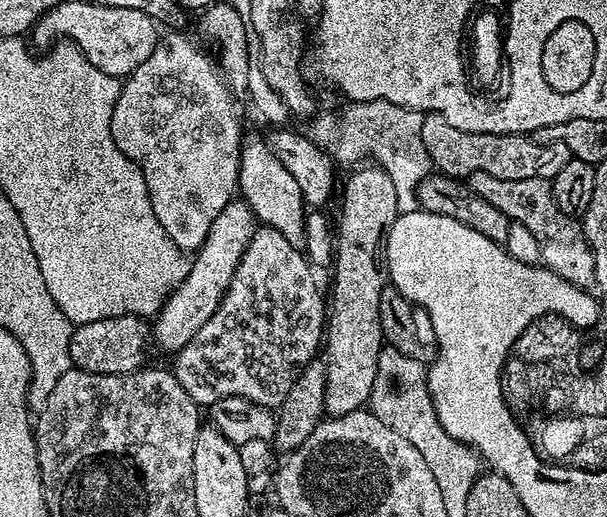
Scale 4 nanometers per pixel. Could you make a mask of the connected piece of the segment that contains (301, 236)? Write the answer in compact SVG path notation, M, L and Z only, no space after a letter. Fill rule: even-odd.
M247 132L243 135L243 147L239 153L238 193L260 223L281 232L281 236L285 236L285 240L289 240L293 248L305 251L305 226L309 207L301 196L297 180L293 180L285 164L281 164L281 160L273 156L262 133L259 135Z

